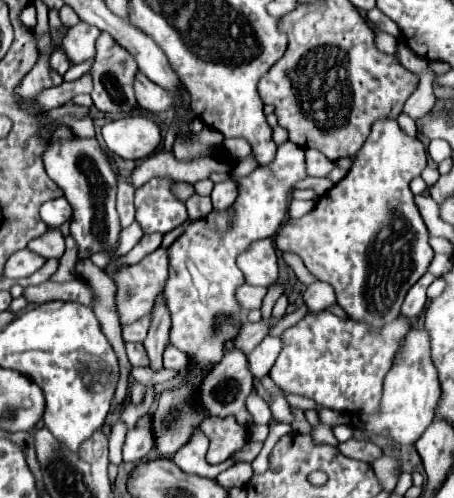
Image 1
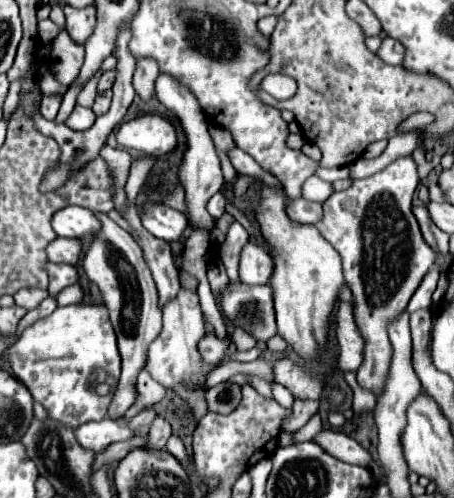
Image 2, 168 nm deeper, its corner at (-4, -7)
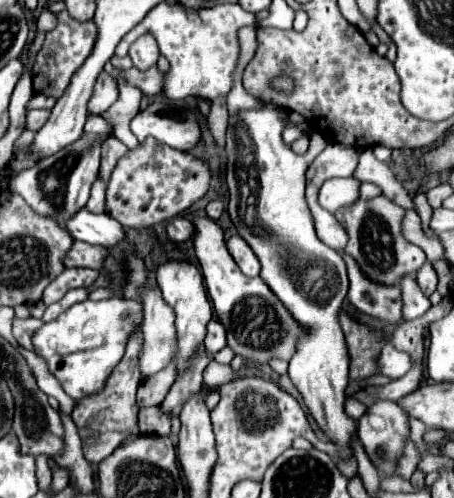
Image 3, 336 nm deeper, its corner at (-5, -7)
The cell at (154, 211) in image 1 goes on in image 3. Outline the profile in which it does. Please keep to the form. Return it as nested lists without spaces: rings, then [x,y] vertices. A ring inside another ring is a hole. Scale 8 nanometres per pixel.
[[[176,217],[168,223],[166,231],[168,231],[168,237],[172,241],[182,243],[182,241],[188,241],[194,235],[194,225],[186,217]]]

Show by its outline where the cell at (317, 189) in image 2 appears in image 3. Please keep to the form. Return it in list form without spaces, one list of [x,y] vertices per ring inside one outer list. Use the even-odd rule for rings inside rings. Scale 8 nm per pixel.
[[[354,177],[328,179],[320,188],[318,202],[330,213],[336,213],[340,207],[350,207],[360,199],[358,189],[360,181]]]

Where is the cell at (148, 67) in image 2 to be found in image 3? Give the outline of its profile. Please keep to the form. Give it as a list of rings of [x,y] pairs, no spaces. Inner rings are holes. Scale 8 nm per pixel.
[[[146,35],[142,39],[136,39],[130,45],[128,55],[134,61],[134,67],[138,67],[140,71],[146,71],[158,61],[158,45],[154,43],[154,39],[150,39],[150,35]]]

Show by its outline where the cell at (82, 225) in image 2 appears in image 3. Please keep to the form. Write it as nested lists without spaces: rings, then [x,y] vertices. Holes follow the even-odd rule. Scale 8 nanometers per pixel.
[[[80,209],[66,225],[74,239],[100,247],[116,247],[126,237],[126,229],[108,213],[96,215],[88,209]]]

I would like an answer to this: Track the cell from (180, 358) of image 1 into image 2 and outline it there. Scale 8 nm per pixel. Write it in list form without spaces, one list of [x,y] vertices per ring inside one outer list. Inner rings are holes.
[[[209,333],[209,335],[203,337],[201,343],[199,343],[201,359],[203,359],[205,363],[209,363],[209,365],[217,365],[217,363],[221,361],[221,357],[223,357],[227,345],[229,345],[229,339],[219,341],[219,339],[215,337],[215,333]]]

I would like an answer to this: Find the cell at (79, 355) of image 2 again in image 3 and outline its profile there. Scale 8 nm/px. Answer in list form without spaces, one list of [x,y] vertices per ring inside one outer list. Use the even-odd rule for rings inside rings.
[[[112,297],[112,299],[104,299],[104,301],[90,301],[88,299],[78,305],[72,305],[56,321],[50,321],[40,331],[36,331],[34,347],[36,347],[36,353],[40,353],[48,361],[50,371],[62,383],[64,391],[74,401],[78,401],[86,395],[98,393],[104,387],[104,381],[108,379],[112,369],[122,359],[126,343],[128,343],[130,335],[138,329],[140,323],[142,323],[142,305],[140,303],[130,303],[130,299],[122,299],[122,297]]]

